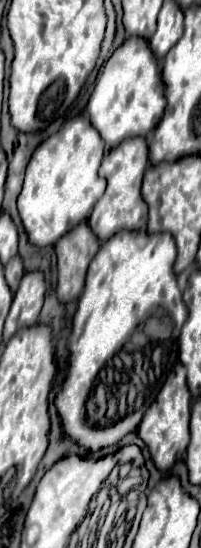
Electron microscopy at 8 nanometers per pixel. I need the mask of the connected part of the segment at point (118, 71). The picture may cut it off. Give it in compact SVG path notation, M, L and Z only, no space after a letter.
M128 38L104 64L104 70L98 76L96 88L86 106L90 124L100 132L102 140L106 142L106 150L116 148L126 138L144 138L156 128L166 108L162 88L158 62L150 52L148 42L142 38Z

